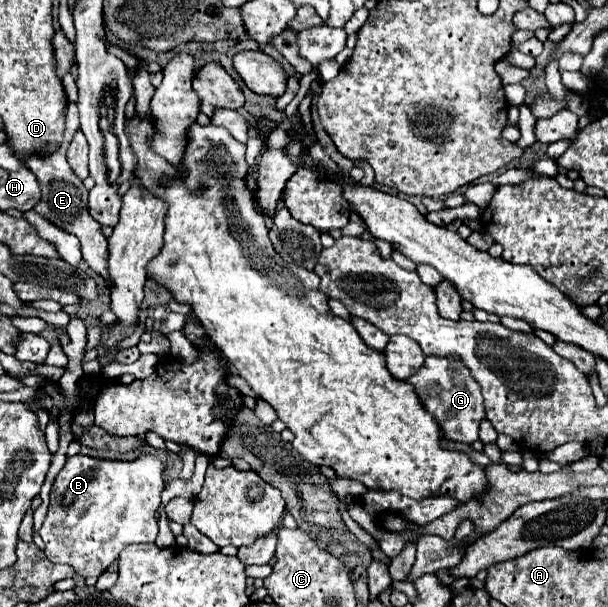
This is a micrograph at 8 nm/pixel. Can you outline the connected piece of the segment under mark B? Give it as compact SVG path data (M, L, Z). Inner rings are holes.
M141 452L135 460L103 460L85 454L69 456L61 472L51 486L51 504L45 522L39 530L45 542L45 556L55 564L69 564L75 574L83 578L99 578L119 556L119 552L129 544L155 542L157 520L155 512L161 506L163 482L163 462L157 454Z

